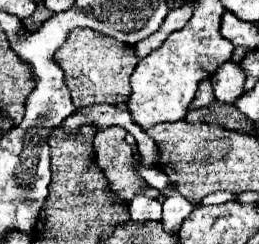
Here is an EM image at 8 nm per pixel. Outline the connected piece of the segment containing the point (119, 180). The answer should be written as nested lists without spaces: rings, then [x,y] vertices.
[[[108,126],[100,128],[94,138],[94,152],[98,166],[110,180],[110,186],[114,192],[120,194],[122,200],[130,202],[134,194],[144,192],[148,196],[158,198],[158,190],[142,188],[142,180],[136,176],[132,168],[132,148],[126,144],[126,130],[122,126]]]

